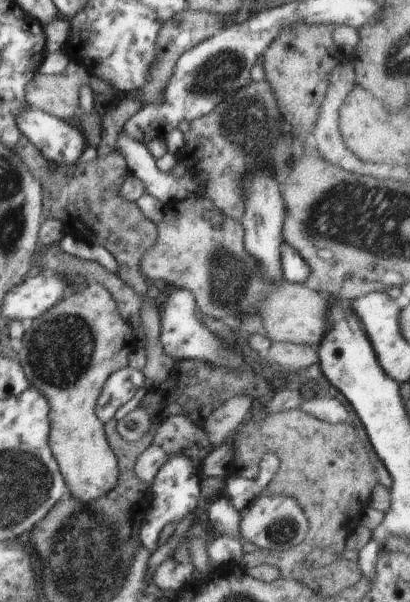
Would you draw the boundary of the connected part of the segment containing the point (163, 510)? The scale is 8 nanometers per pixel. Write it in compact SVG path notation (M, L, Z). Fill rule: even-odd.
M182 449L180 455L173 455L158 470L156 477L152 481L153 498L148 508L146 508L146 517L139 533L139 538L144 548L154 551L164 526L167 526L168 523L175 523L177 525L190 512L202 509L202 476L200 463L192 463L191 459L187 456L187 451L184 451L184 449Z

